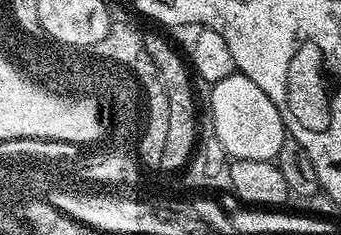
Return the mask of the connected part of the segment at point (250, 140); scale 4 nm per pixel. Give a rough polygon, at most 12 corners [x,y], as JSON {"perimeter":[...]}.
{"perimeter":[[240,73],[209,95],[217,140],[233,159],[276,160],[279,109]]}

